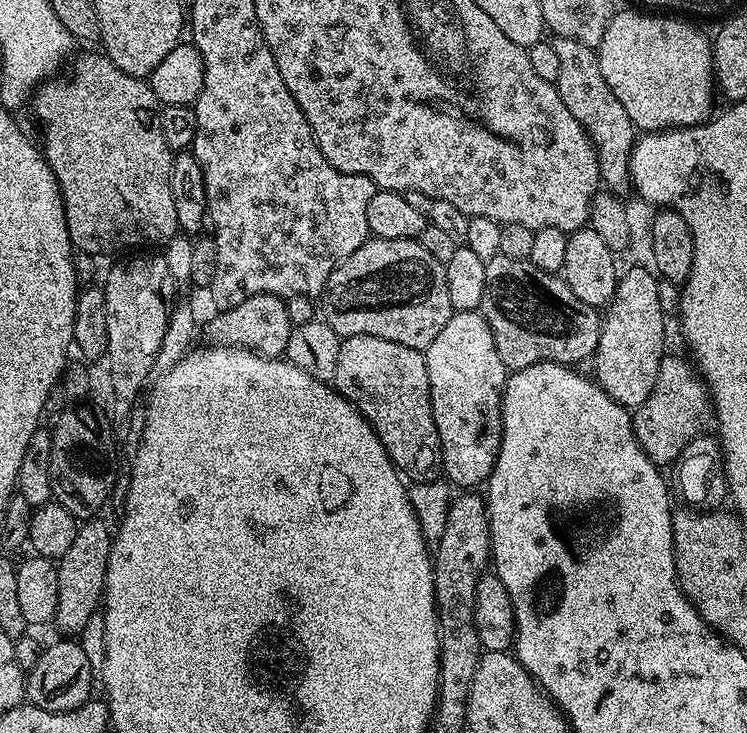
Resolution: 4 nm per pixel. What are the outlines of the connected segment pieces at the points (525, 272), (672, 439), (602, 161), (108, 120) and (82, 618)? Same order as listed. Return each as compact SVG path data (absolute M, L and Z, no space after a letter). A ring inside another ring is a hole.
M501 255L486 260L484 265L486 266L486 290L482 290L482 302L480 303L479 311L494 334L494 346L498 346L498 358L502 358L504 367L509 373L522 370L526 366L534 366L538 362L554 362L555 364L576 366L579 365L579 360L584 360L587 356L589 359L595 353L598 346L598 338L600 337L601 313L597 309L591 308L586 302L582 302L582 298L577 298L574 290L570 290L570 286L564 281L563 275L542 270L538 266L534 266L529 259L519 260L518 258L506 258Z
M666 354L658 366L658 378L654 390L646 402L635 409L632 429L636 441L644 447L644 453L658 466L675 465L679 455L714 416L712 397L708 395L705 385L698 379L697 373L690 367L689 361L680 356Z
M561 36L555 37L551 43L554 54L558 54L558 78L554 82L558 94L566 104L566 110L578 118L596 147L603 187L613 194L624 194L632 188L630 154L638 139L637 129L630 122L630 114L626 114L622 102L614 98L614 90L606 86L602 66L598 66L597 49L586 46L586 42L574 42L574 38Z
M103 51L84 52L80 57L78 56L71 61L71 64L73 63L72 73L69 76L61 75L59 78L45 80L34 93L36 116L40 119L41 126L44 127L44 144L42 140L44 160L50 166L60 187L66 214L66 226L72 239L73 249L77 253L89 252L90 255L96 256L99 252L120 252L123 248L136 248L139 244L163 245L178 232L180 223L178 222L178 210L174 210L174 194L170 190L174 153L170 146L166 146L166 138L162 138L160 100L154 94L152 85L147 79L126 74L126 70L118 70L118 66L114 66L114 62L110 62L110 58L104 55Z
M103 519L85 520L79 525L74 534L74 543L70 550L62 554L56 564L58 574L58 606L54 624L61 628L63 635L75 637L84 629L86 622L97 615L104 594L104 579L106 578L106 562L112 549L113 533L103 524Z

